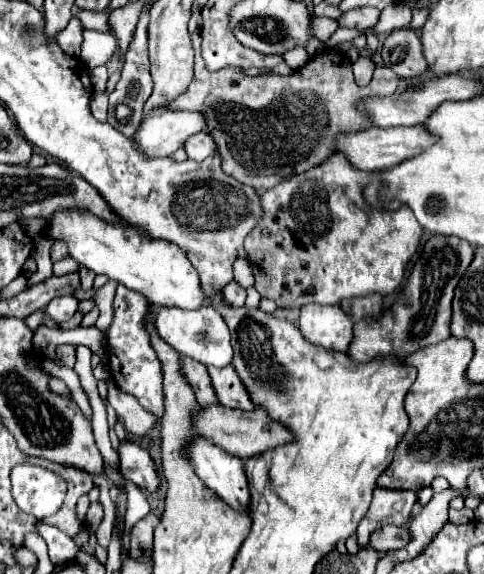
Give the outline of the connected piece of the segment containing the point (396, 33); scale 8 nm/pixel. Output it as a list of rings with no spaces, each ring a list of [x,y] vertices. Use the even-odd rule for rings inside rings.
[[[409,28],[393,30],[387,36],[381,58],[383,58],[383,64],[403,80],[421,76],[425,72],[421,42],[417,40],[417,34]]]

